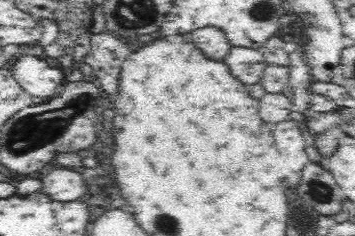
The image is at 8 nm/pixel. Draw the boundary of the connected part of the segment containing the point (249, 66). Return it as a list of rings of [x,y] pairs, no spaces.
[[[230,47],[229,52],[221,58],[233,78],[243,85],[256,84],[259,81],[259,74],[268,64],[263,61],[258,49],[247,47]]]

